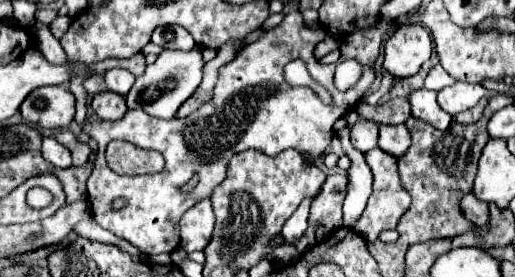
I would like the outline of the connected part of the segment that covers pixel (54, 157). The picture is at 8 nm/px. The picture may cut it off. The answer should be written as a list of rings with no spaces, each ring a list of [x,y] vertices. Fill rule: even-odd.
[[[45,137],[45,139],[43,139],[41,153],[43,153],[43,159],[47,159],[51,165],[55,165],[55,167],[59,167],[59,169],[71,167],[71,153],[67,151],[67,147],[63,147],[63,145],[61,145],[57,139],[53,139],[53,137]]]

